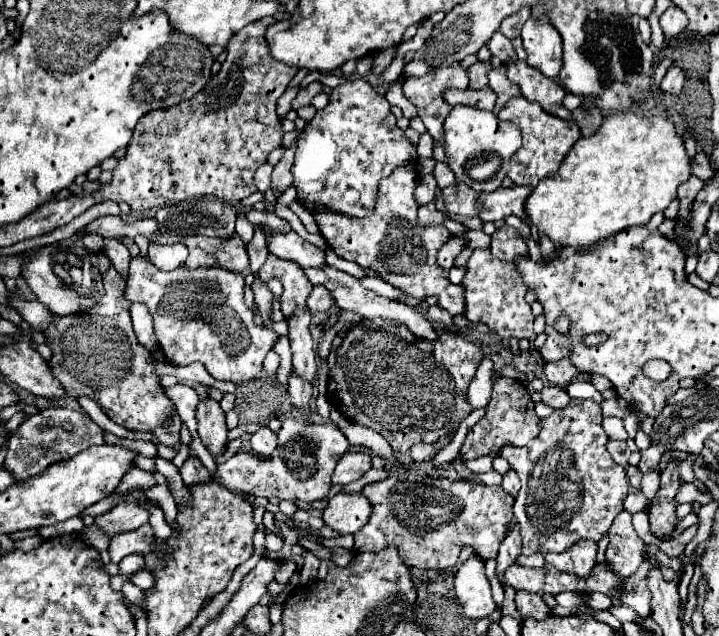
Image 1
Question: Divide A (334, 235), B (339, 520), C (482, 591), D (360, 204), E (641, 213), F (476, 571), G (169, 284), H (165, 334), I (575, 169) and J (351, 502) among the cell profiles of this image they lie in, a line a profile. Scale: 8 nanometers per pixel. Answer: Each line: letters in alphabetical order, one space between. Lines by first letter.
A
B J
C F
D
E I
G H

